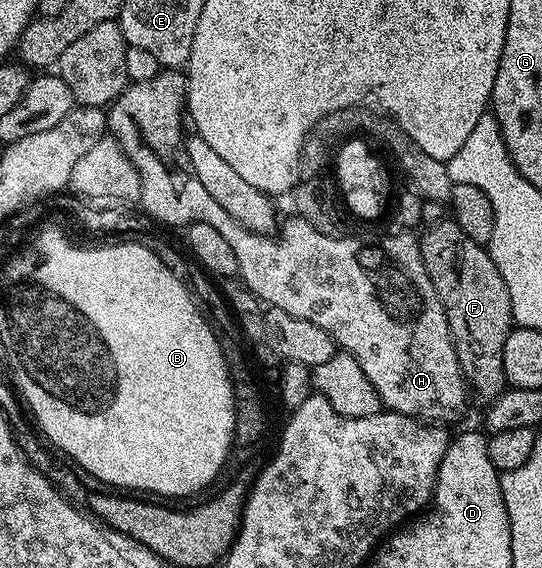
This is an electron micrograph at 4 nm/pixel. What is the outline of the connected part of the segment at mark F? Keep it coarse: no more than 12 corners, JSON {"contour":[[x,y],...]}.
{"contour":[[442,218],[419,236],[461,373],[488,402],[507,387],[514,327],[486,245]]}

